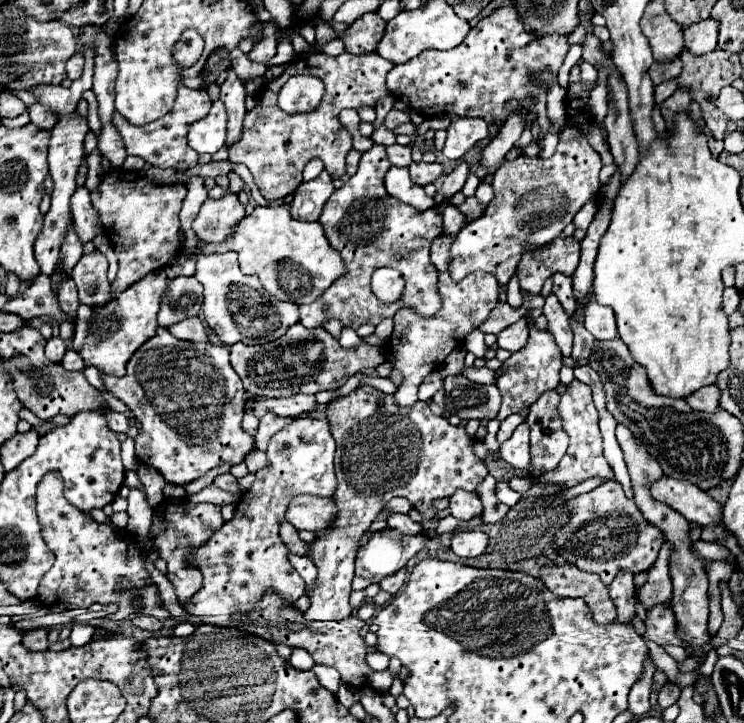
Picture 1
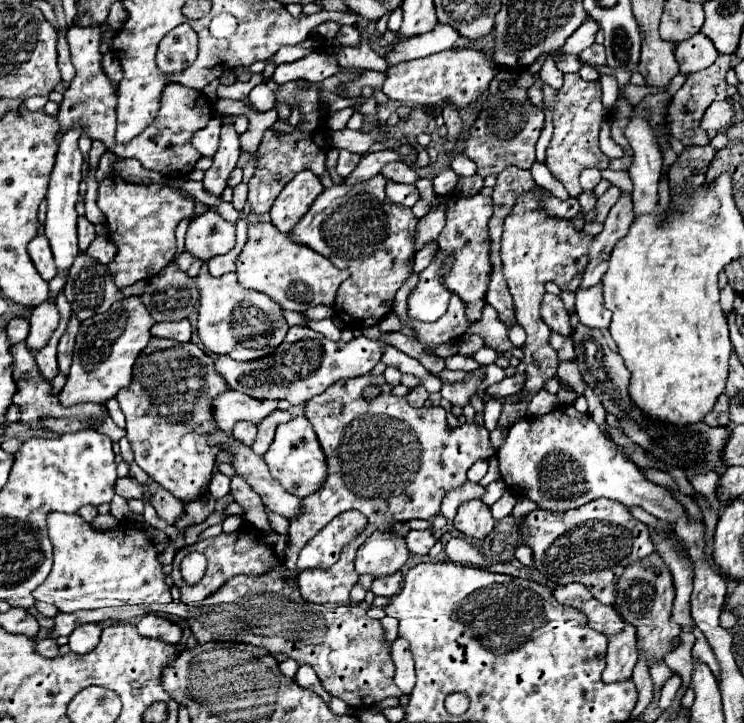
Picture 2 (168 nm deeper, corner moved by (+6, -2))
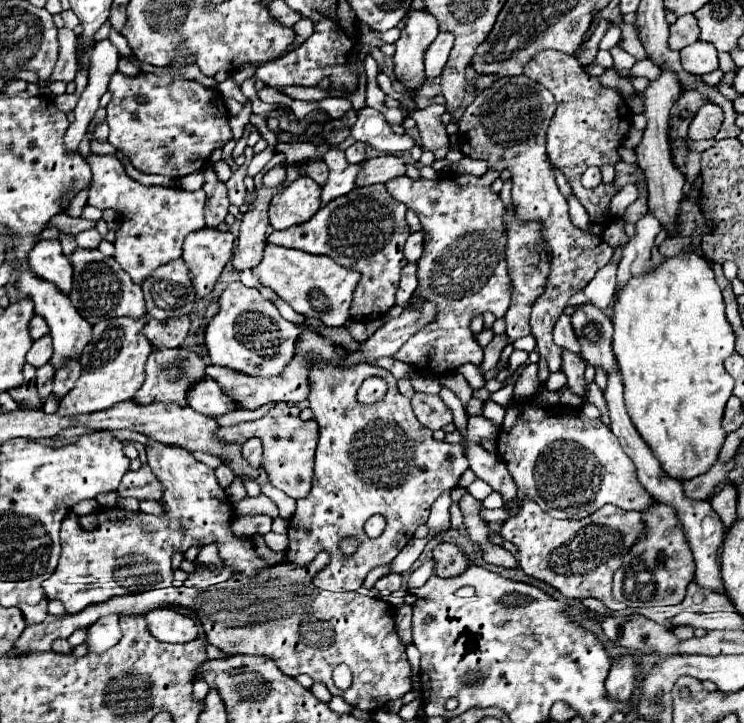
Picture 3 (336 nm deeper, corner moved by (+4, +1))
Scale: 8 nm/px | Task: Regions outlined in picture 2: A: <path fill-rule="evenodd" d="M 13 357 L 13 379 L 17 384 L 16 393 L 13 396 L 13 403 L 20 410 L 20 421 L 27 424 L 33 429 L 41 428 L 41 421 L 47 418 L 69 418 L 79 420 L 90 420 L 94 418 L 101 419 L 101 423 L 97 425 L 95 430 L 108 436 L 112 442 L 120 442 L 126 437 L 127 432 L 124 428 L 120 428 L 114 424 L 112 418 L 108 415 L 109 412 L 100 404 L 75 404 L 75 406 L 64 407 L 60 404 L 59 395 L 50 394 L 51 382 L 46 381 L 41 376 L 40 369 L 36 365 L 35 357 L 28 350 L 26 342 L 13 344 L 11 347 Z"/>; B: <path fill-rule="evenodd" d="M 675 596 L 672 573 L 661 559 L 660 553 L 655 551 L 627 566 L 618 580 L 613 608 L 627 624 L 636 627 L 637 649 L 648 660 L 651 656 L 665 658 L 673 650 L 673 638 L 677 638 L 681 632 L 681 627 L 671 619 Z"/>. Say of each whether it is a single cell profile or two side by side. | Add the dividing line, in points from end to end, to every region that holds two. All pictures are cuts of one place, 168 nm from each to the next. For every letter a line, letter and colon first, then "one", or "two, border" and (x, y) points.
A: one
B: one

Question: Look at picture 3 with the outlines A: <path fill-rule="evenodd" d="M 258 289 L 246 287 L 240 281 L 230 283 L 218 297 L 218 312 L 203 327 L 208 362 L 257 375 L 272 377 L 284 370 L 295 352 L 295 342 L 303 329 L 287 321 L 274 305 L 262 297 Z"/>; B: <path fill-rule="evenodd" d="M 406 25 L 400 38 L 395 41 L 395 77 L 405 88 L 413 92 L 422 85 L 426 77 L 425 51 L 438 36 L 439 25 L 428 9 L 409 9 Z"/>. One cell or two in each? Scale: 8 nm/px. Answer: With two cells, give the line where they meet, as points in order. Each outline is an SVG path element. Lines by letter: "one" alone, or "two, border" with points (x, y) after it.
A: one
B: one

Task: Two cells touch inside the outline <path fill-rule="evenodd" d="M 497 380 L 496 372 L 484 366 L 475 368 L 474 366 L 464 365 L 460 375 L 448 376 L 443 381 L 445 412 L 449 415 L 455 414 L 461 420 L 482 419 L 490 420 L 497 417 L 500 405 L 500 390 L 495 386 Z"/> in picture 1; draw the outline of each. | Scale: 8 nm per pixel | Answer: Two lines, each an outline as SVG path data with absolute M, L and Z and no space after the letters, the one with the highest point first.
M464 365L462 366L461 376L469 378L471 382L478 384L490 385L495 384L497 380L496 372L492 369L484 366L483 368L475 368L474 366Z
M461 375L448 376L443 381L445 412L455 414L461 420L490 420L497 417L500 390L495 384L483 385L471 382Z

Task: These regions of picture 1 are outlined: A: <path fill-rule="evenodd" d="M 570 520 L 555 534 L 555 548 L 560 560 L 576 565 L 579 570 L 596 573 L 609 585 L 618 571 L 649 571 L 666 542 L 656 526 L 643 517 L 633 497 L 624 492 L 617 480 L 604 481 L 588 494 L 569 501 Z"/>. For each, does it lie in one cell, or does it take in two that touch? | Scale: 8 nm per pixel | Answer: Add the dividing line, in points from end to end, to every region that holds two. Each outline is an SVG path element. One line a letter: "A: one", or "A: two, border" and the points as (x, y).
A: one

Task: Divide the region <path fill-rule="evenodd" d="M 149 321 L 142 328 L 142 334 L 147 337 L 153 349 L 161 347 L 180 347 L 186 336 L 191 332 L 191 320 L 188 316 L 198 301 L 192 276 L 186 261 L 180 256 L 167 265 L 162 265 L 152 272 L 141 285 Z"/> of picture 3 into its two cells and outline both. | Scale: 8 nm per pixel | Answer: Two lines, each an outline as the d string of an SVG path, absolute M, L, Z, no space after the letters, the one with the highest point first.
M180 256L152 272L141 285L149 318L188 316L198 301L186 261Z
M189 316L174 317L165 320L149 318L142 334L147 337L153 349L161 347L180 347L191 332Z

